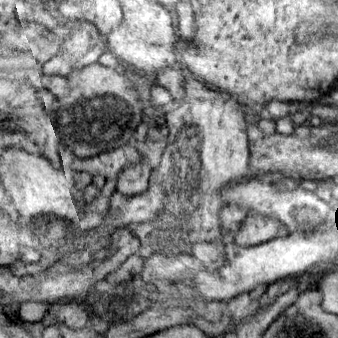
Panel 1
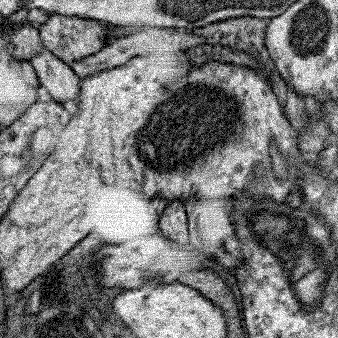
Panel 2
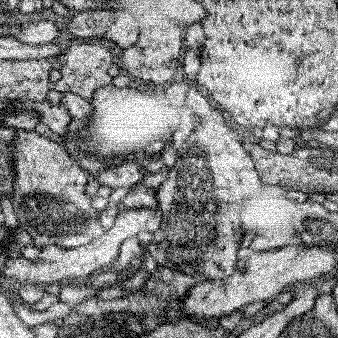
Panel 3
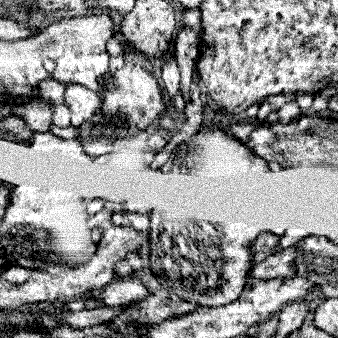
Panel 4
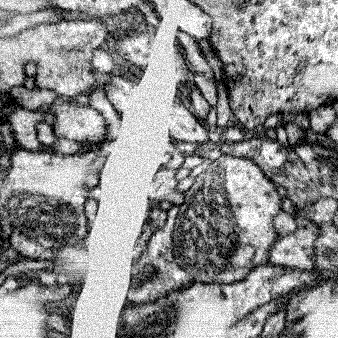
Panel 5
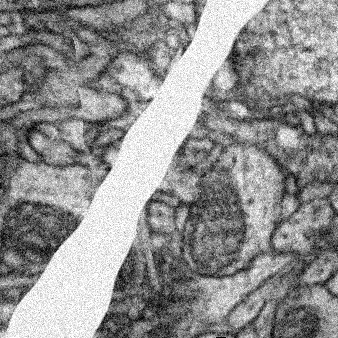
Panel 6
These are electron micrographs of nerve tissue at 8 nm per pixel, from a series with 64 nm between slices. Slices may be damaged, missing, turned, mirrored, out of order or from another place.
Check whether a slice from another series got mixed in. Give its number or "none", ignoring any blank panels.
2

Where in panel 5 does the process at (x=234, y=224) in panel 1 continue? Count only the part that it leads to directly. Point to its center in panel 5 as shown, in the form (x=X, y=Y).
(x=286, y=223)

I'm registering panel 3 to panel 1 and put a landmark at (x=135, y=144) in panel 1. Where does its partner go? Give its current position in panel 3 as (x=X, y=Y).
(x=142, y=162)

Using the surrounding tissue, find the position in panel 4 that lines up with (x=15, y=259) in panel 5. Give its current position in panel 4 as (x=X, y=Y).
(x=32, y=288)

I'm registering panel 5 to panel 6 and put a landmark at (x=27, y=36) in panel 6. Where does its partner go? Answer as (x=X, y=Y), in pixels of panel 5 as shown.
(x=42, y=13)

